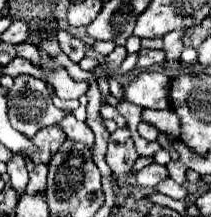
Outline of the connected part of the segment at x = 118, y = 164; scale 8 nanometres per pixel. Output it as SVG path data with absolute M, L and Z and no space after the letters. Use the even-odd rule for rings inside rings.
M117 128L109 136L109 146L107 146L107 154L105 154L105 160L107 160L109 168L113 170L113 176L117 180L131 178L133 176L133 164L135 164L137 156L139 154L133 148L129 128Z

